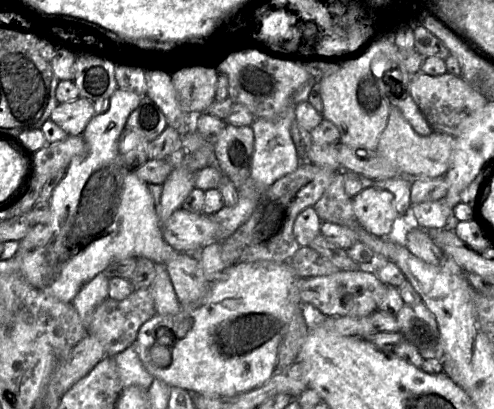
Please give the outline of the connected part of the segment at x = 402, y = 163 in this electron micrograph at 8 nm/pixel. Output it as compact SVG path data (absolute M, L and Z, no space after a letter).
M393 109L375 151L394 164L404 176L414 179L444 176L451 166L454 149L455 137L437 131L421 136L414 131L398 109Z

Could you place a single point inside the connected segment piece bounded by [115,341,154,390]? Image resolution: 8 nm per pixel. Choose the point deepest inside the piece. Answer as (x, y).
(132, 372)

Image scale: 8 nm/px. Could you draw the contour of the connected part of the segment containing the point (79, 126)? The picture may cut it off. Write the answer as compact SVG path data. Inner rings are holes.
M84 98L58 104L52 111L50 120L62 128L69 136L82 135L85 127L96 115L93 102Z

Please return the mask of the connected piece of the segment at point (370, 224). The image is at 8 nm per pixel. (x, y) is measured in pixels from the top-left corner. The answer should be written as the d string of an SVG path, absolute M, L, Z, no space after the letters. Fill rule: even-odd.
M371 186L354 196L352 204L356 220L366 231L387 238L398 217L389 191Z

